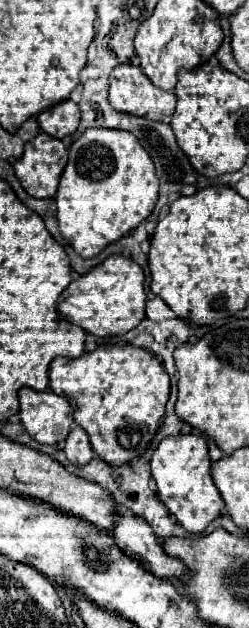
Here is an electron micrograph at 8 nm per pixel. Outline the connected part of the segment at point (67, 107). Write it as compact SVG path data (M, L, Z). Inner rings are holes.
M66 99L64 103L56 103L38 115L40 129L58 139L74 133L78 121L80 121L80 109L72 99Z

